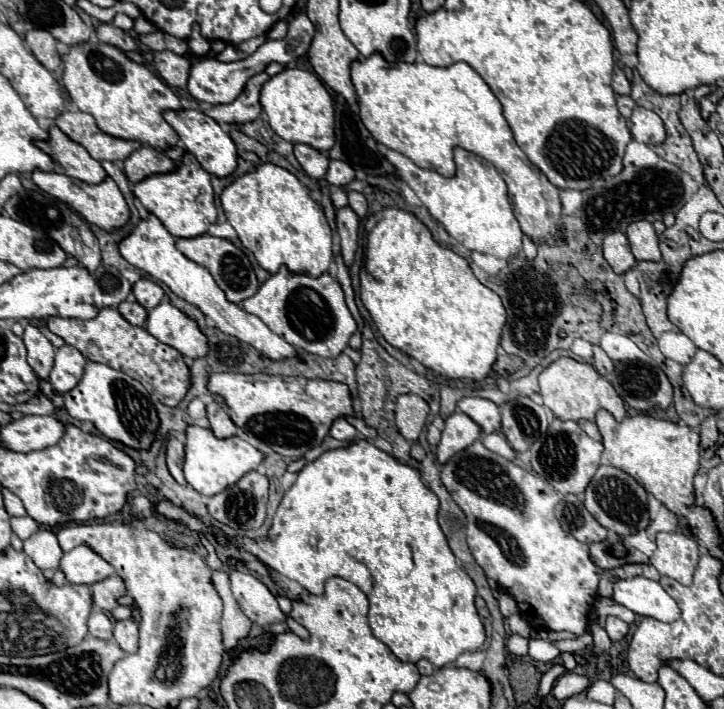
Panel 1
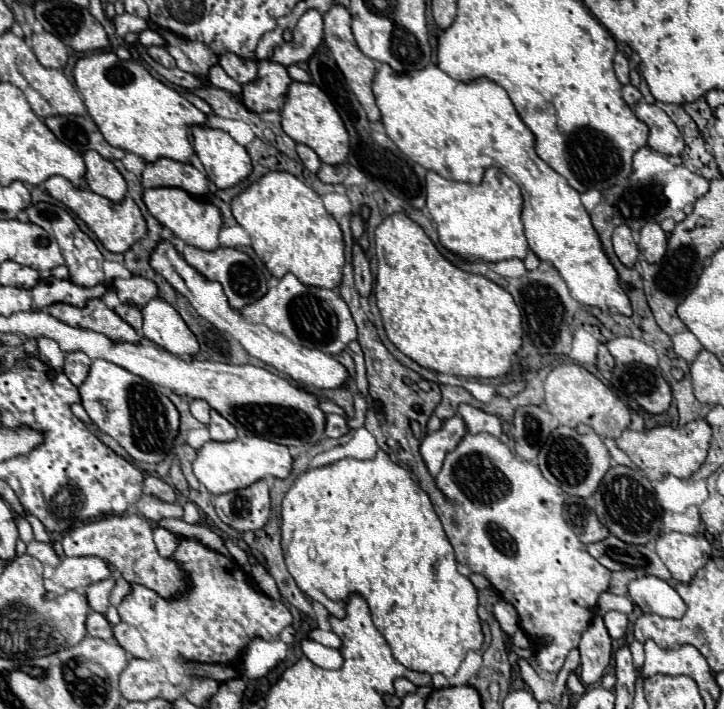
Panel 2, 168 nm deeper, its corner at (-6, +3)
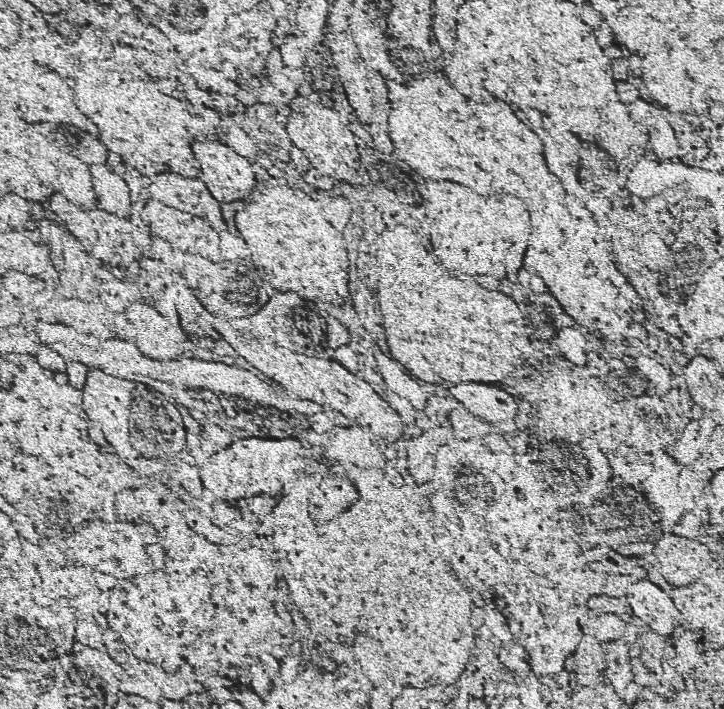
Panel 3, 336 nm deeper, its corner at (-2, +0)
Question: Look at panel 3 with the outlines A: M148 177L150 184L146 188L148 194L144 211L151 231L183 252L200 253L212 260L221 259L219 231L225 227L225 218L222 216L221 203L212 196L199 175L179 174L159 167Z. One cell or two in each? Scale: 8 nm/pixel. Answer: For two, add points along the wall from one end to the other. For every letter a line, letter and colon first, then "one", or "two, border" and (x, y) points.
A: two, border (147, 197), (151, 196), (154, 199), (169, 203), (197, 217), (201, 217), (218, 231)

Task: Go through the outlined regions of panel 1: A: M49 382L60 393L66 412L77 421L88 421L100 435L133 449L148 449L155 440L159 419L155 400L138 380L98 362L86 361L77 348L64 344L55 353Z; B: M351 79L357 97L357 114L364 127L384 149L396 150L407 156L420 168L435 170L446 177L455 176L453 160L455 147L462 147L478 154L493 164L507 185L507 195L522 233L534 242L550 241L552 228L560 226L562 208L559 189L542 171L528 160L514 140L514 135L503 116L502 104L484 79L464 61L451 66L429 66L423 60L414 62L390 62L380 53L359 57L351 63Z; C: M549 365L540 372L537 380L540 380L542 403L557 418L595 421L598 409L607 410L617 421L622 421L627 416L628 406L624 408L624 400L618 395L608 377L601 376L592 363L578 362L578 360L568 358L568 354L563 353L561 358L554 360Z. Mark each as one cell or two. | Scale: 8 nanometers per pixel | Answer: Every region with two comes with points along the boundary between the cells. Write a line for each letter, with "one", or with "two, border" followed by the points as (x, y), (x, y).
A: two, border (87, 361), (77, 384), (61, 395)
B: one
C: one

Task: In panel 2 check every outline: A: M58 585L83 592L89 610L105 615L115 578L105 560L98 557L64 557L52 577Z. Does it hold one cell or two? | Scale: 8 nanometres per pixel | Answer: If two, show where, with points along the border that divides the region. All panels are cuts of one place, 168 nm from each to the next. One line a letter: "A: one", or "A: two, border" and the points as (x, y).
A: two, border (111, 576), (92, 582), (83, 591)

